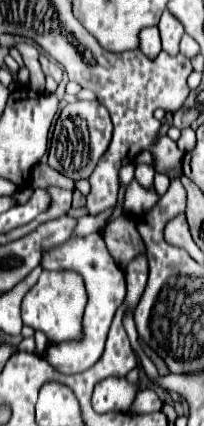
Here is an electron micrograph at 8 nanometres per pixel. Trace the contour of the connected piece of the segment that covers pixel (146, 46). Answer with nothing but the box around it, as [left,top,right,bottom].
[138,26,160,58]

